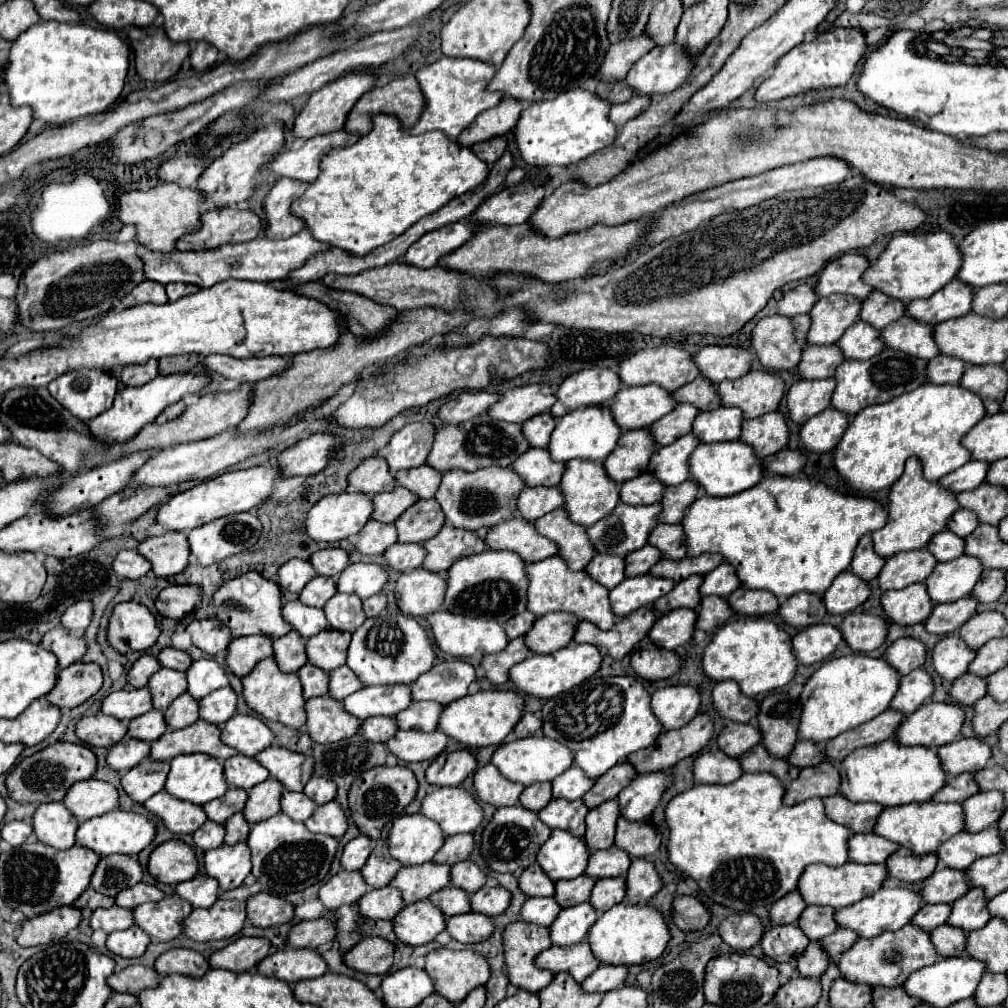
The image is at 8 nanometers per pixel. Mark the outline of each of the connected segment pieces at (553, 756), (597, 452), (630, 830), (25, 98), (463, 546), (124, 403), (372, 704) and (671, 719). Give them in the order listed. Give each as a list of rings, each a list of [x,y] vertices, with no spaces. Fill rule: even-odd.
[[[526,737],[526,739],[518,739],[512,743],[502,743],[494,755],[492,755],[492,765],[508,779],[520,785],[534,785],[540,781],[552,781],[554,777],[558,777],[560,773],[564,773],[570,765],[572,765],[572,753],[570,749],[566,749],[564,745],[560,745],[558,741],[552,741],[548,737]],[[522,781],[530,781],[530,783],[522,783]]]
[[[582,407],[574,409],[574,413],[566,413],[552,431],[548,453],[554,461],[570,461],[570,459],[586,459],[586,461],[604,461],[608,453],[616,447],[616,441],[620,437],[620,427],[614,423],[608,409],[600,407]]]
[[[618,819],[614,845],[618,845],[618,849],[626,849],[632,859],[644,859],[654,855],[660,849],[660,843],[660,835],[656,835],[648,821]]]
[[[40,21],[24,31],[10,49],[8,65],[4,67],[2,83],[10,95],[12,107],[28,105],[32,117],[46,125],[66,125],[86,115],[106,111],[120,95],[128,73],[128,45],[110,29],[96,29],[90,25],[68,25],[58,21]]]
[[[444,525],[440,533],[428,539],[422,547],[426,549],[426,559],[422,567],[434,573],[448,571],[452,563],[462,557],[486,551],[486,543],[474,531],[456,529],[450,525]]]
[[[174,373],[174,375],[158,375],[154,381],[140,385],[140,387],[124,387],[122,391],[116,393],[114,405],[106,409],[106,413],[100,413],[98,417],[90,419],[90,433],[98,441],[118,441],[124,443],[128,437],[134,437],[146,423],[152,423],[168,405],[178,403],[184,395],[194,395],[206,389],[210,383],[208,373]]]
[[[410,685],[362,687],[360,691],[348,695],[342,701],[344,711],[358,717],[360,721],[366,717],[376,717],[376,715],[394,717],[396,713],[404,711],[410,703],[412,703]]]
[[[690,685],[658,689],[652,695],[652,713],[658,715],[664,731],[684,727],[700,707],[700,693]]]

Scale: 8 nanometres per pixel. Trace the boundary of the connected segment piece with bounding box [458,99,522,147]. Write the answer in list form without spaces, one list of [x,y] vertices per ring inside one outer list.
[[[502,99],[496,107],[482,111],[470,123],[470,127],[466,127],[460,133],[458,143],[472,147],[478,141],[484,141],[484,139],[490,139],[496,135],[506,135],[518,123],[520,113],[522,113],[522,101]]]

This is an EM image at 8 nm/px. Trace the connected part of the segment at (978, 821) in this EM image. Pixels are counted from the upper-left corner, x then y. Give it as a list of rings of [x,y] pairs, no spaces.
[[[986,791],[976,793],[974,797],[968,797],[962,801],[964,809],[964,831],[968,833],[980,833],[982,829],[996,823],[1006,809],[1006,803],[1002,803],[1002,793],[998,791]]]

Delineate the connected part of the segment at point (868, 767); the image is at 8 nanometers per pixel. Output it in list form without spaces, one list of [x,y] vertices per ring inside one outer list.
[[[894,739],[852,751],[842,761],[840,775],[842,775],[840,793],[848,801],[854,803],[872,801],[882,807],[928,801],[946,783],[946,775],[940,769],[940,759],[936,751],[928,747],[904,747],[898,745]]]

